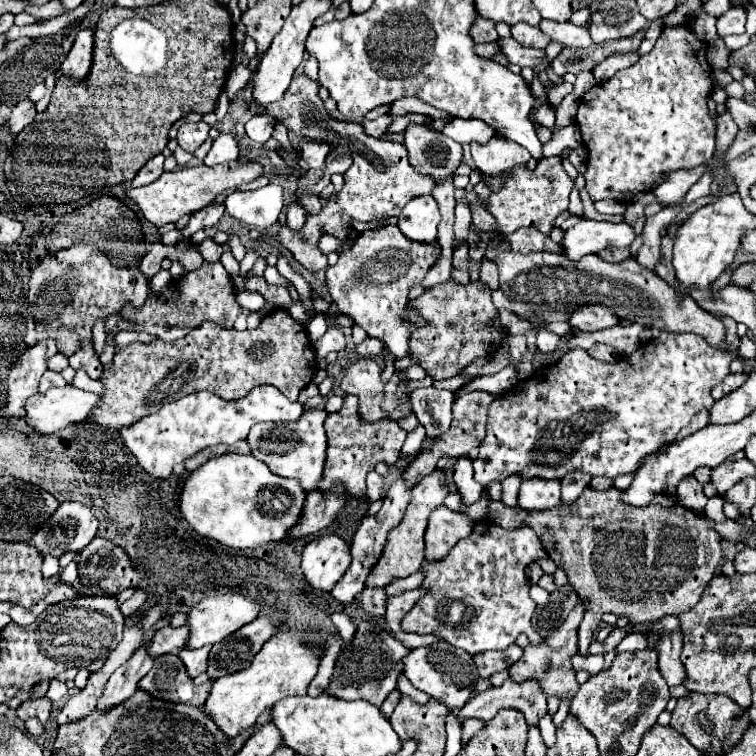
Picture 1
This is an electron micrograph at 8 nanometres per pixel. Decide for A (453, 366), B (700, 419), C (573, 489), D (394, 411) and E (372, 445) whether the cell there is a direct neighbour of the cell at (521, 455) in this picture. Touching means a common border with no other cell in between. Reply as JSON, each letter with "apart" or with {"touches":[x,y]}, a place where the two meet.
{"A":"apart","B":{"touches":[690,421]},"C":{"touches":[576,471]},"D":"apart","E":"apart"}

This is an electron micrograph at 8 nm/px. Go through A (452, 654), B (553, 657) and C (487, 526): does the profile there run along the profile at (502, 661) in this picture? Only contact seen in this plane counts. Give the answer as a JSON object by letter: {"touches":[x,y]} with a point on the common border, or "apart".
{"A":{"touches":[476,666]},"B":{"touches":[516,661]},"C":{"touches":[494,649]}}

